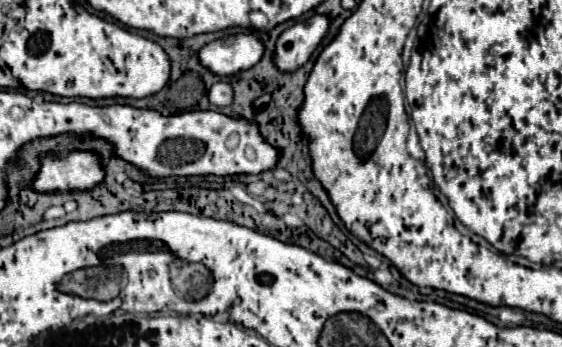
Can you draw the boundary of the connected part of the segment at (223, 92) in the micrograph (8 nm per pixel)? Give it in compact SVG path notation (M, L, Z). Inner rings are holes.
M219 81L208 89L208 101L216 107L230 105L232 97L234 97L234 93L232 93L232 87L228 85L228 82Z

